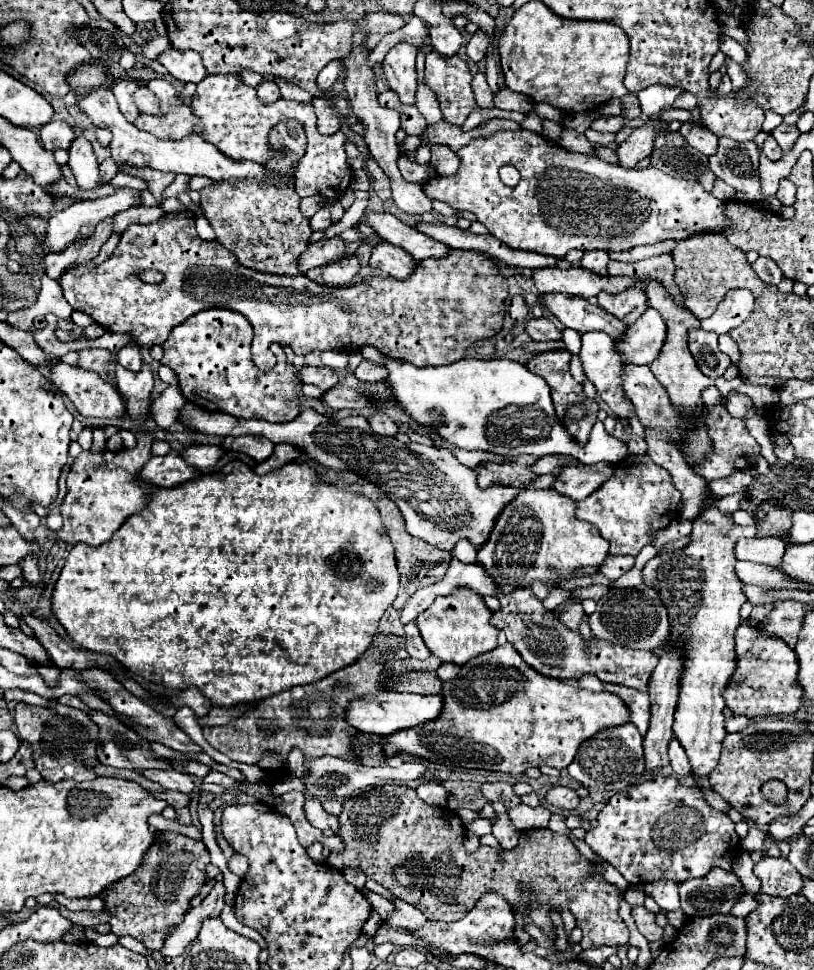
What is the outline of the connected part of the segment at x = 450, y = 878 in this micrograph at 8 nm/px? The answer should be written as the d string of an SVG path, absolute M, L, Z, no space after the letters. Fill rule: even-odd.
M397 784L375 786L359 796L347 798L343 802L339 822L341 822L339 838L345 842L345 852L331 854L329 864L335 866L337 870L347 866L361 868L369 878L379 882L383 888L391 890L397 898L419 908L427 916L427 920L435 920L435 922L461 920L481 896L485 896L487 892L495 892L503 896L513 908L515 930L523 930L525 928L523 920L529 918L543 934L555 936L557 928L551 918L551 908L555 908L557 912L569 910L575 916L575 924L583 930L583 942L581 942L583 950L593 946L621 948L629 942L629 930L617 912L619 902L623 900L623 892L617 886L609 884L603 876L599 876L593 870L591 862L579 854L573 840L565 834L557 834L549 828L527 830L519 834L519 844L513 850L505 850L505 848L495 850L491 846L481 846L477 852L467 854L463 848L461 818L449 808L435 808L425 804L413 788L397 786ZM407 854L423 854L423 870L419 870L419 886L415 886L415 890L405 890L395 882L395 878L391 878L391 866L395 866L395 862L403 862Z

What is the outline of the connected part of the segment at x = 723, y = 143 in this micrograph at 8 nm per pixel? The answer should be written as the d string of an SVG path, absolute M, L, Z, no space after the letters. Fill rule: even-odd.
M719 138L719 150L709 158L711 172L747 194L749 202L763 200L759 190L759 148L755 142L735 142L731 138Z

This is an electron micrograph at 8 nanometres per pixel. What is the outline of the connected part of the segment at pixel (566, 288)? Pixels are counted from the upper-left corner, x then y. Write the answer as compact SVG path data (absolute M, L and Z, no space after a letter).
M535 268L531 278L533 278L539 294L563 292L563 294L581 296L581 298L593 298L601 290L607 290L607 292L615 294L615 292L625 290L627 286L637 282L637 278L623 278L623 276L599 278L597 274L591 274L591 272L583 270L583 268L569 268L569 270Z

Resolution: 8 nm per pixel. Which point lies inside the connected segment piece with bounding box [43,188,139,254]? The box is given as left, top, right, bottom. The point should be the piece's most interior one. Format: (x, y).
(64, 227)

